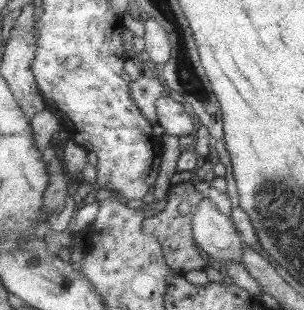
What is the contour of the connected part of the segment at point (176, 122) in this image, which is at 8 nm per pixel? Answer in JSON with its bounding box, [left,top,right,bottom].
[156,97,199,135]

